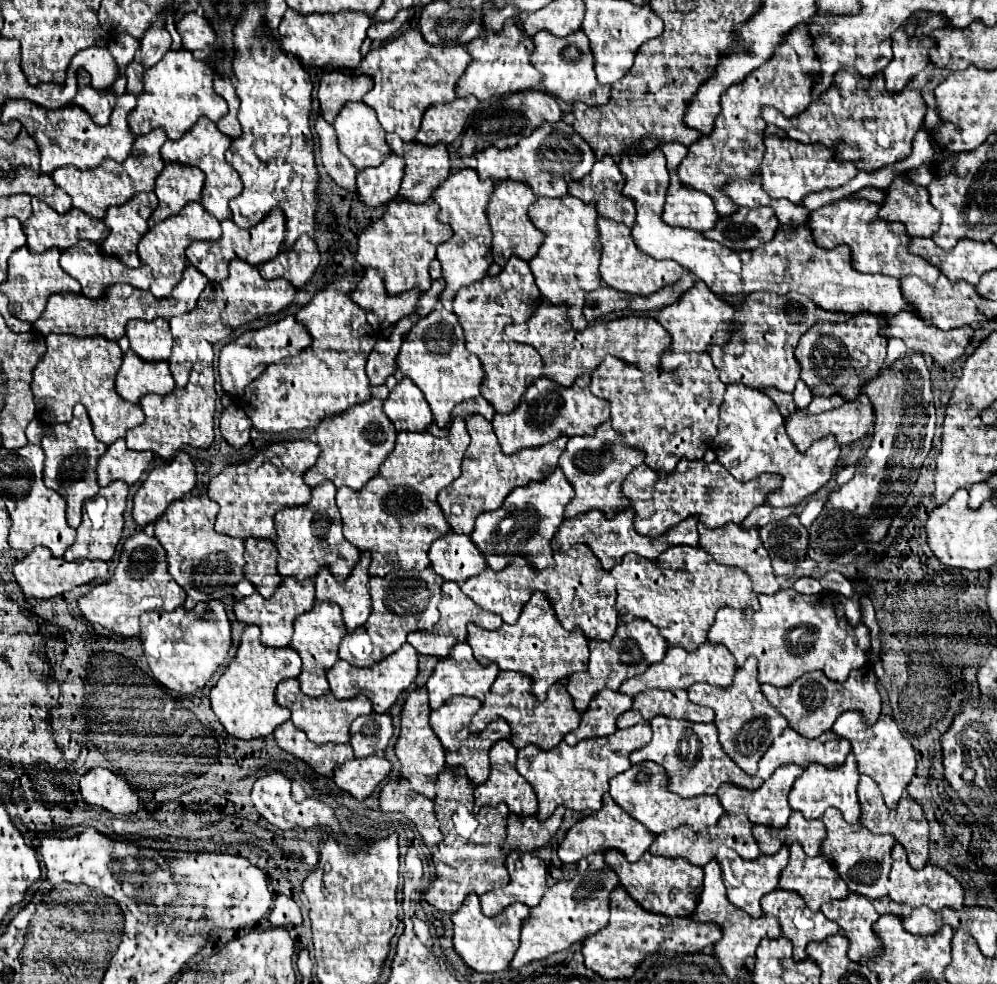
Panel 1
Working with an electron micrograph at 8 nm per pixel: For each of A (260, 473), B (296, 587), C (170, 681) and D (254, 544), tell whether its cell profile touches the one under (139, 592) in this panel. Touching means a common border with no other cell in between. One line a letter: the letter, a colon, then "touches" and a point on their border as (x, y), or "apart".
A: apart
B: apart
C: touches (154, 611)
D: apart

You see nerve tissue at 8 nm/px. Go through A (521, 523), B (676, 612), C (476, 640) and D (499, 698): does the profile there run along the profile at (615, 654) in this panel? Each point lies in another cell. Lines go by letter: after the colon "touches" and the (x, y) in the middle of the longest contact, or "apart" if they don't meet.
A: apart
B: touches (652, 625)
C: touches (587, 663)
D: touches (570, 697)

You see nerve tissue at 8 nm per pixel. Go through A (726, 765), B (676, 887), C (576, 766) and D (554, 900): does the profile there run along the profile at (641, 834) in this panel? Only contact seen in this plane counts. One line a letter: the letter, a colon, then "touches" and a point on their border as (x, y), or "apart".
A: apart
B: touches (624, 855)
C: touches (601, 803)
D: touches (595, 853)

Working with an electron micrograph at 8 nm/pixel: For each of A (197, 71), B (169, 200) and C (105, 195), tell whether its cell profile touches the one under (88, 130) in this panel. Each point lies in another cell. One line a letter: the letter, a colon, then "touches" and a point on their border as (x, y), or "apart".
A: touches (128, 120)
B: apart
C: touches (100, 162)

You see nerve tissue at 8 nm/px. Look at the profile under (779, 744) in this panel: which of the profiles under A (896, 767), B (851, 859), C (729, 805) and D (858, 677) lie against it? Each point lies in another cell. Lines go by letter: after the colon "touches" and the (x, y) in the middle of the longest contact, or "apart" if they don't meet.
A: touches (843, 738)
B: apart
C: touches (784, 765)
D: touches (807, 737)

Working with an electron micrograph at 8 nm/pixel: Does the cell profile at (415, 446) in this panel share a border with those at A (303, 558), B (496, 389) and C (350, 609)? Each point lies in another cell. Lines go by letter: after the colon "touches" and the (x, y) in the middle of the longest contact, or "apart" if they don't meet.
A: touches (341, 525)
B: apart
C: touches (369, 563)

